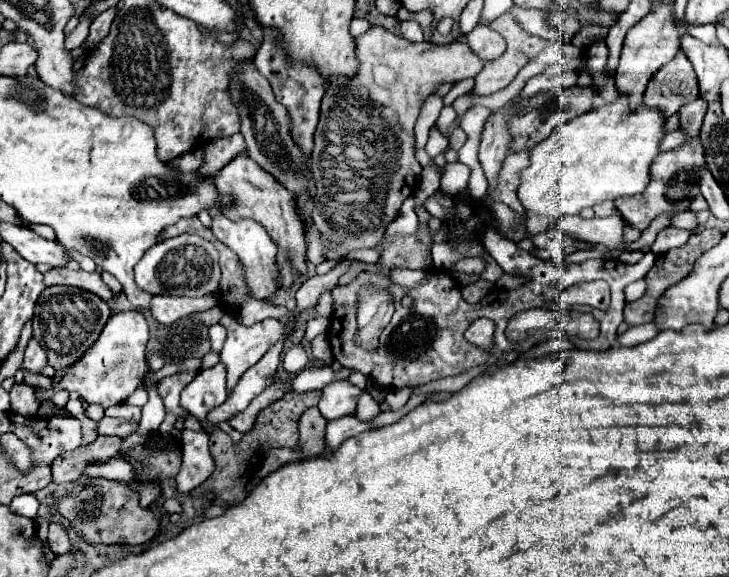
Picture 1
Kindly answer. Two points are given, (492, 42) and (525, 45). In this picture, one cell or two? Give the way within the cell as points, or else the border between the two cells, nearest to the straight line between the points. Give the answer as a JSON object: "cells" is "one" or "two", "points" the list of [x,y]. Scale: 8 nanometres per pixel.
{"cells":"two","points":[[486,63],[498,60],[506,51],[506,43],[503,36],[493,31],[489,26]]}

